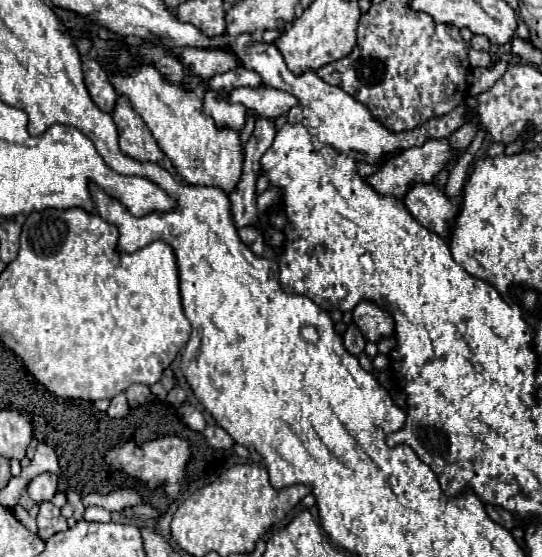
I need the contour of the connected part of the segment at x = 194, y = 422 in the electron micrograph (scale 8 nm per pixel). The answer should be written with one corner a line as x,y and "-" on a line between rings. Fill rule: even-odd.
184,404
184,406
180,408
180,414
182,414
182,420
184,420
192,430
198,430
198,432
204,430
206,420
204,420
204,416
202,416
202,412
200,412
198,408
194,408
194,406
190,406
190,404

